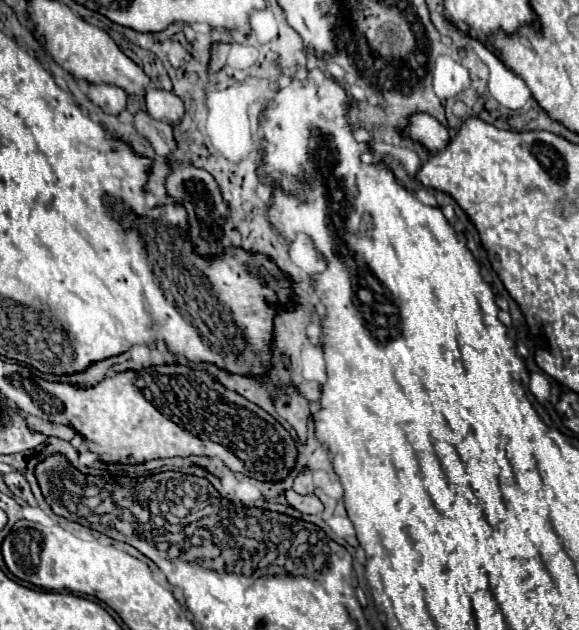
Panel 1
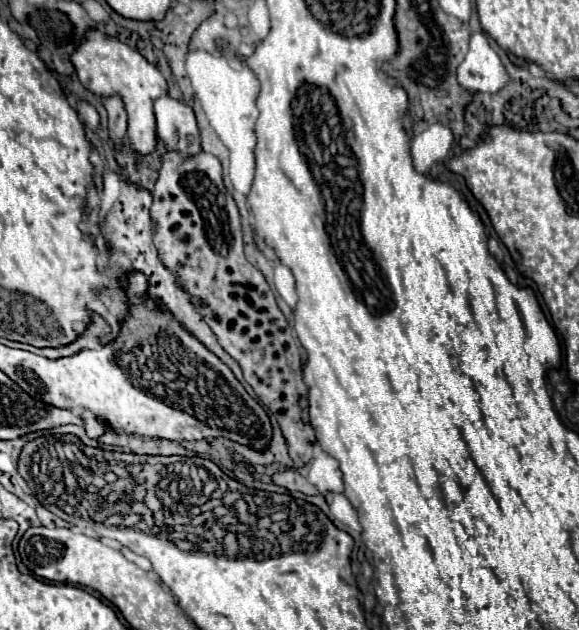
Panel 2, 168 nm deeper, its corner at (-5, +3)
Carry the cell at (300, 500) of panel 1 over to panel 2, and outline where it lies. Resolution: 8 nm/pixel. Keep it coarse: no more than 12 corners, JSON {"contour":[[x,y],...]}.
{"contour":[[285,469],[273,481],[289,491],[317,495],[319,491],[299,471]]}

